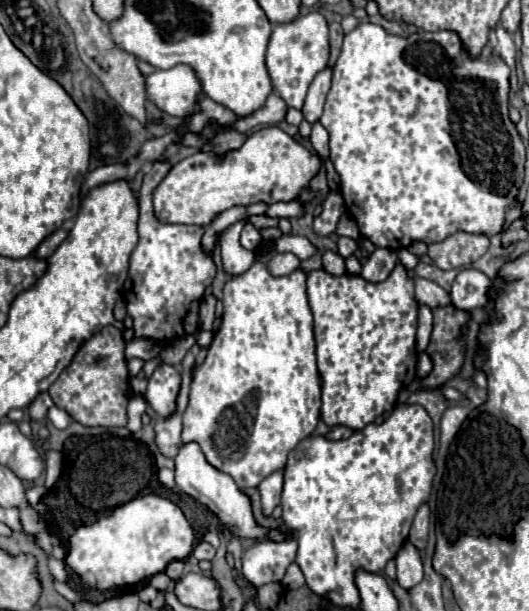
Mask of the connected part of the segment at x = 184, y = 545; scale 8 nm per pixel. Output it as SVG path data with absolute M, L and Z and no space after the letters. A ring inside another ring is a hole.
M147 494L115 508L111 516L73 532L67 544L65 564L79 574L83 584L99 590L141 582L165 570L173 560L185 560L193 550L193 528L177 504Z

